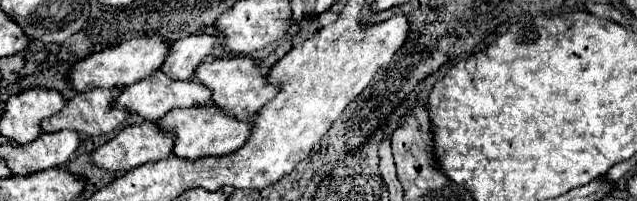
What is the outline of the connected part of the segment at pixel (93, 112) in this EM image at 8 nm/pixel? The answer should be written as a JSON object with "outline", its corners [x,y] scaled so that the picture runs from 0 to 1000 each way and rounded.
{"outline":[[[149,443],[137,463],[121,463],[89,572],[71,592],[64,612],[64,642],[71,662],[111,642],[124,672],[146,682],[181,652],[199,582],[199,552],[181,542],[174,493],[162,493],[162,443]]]}

